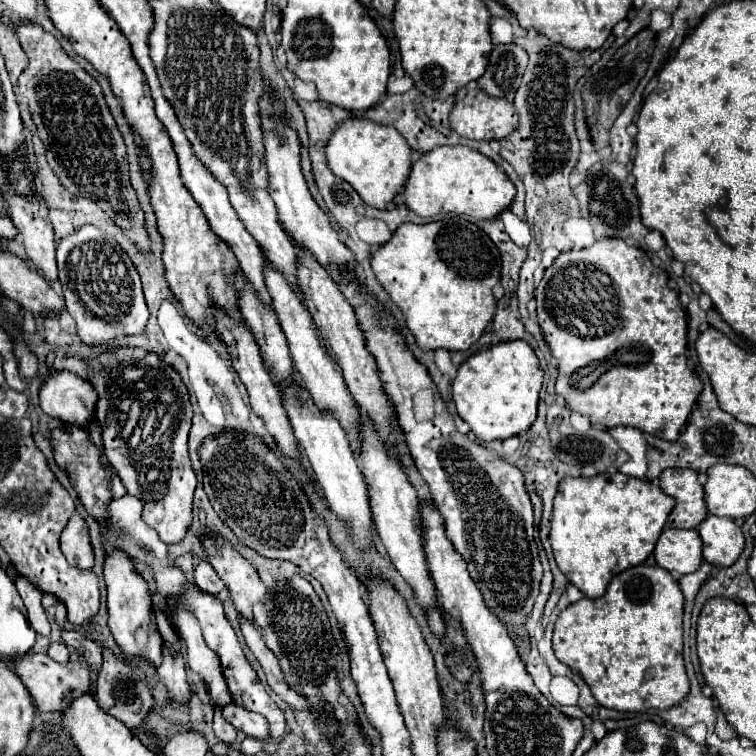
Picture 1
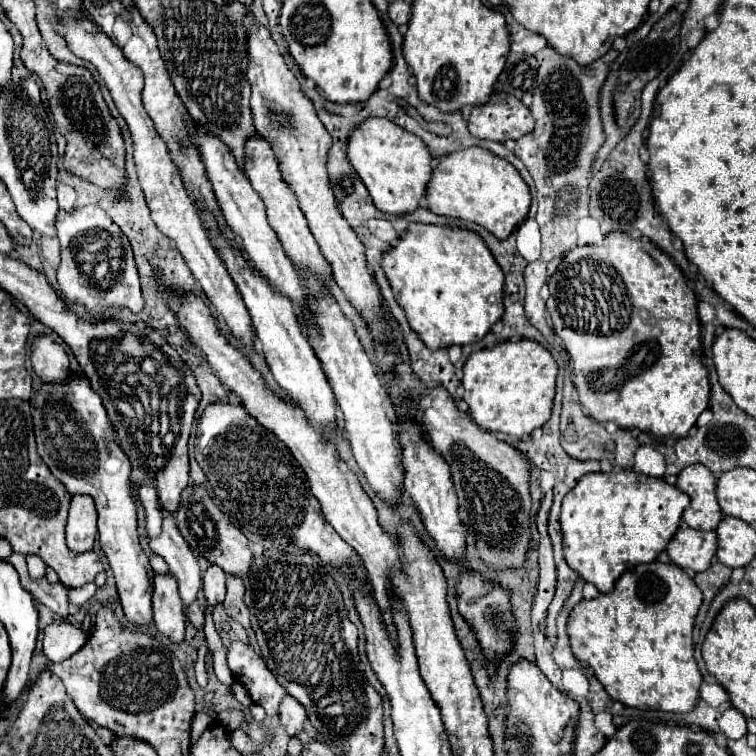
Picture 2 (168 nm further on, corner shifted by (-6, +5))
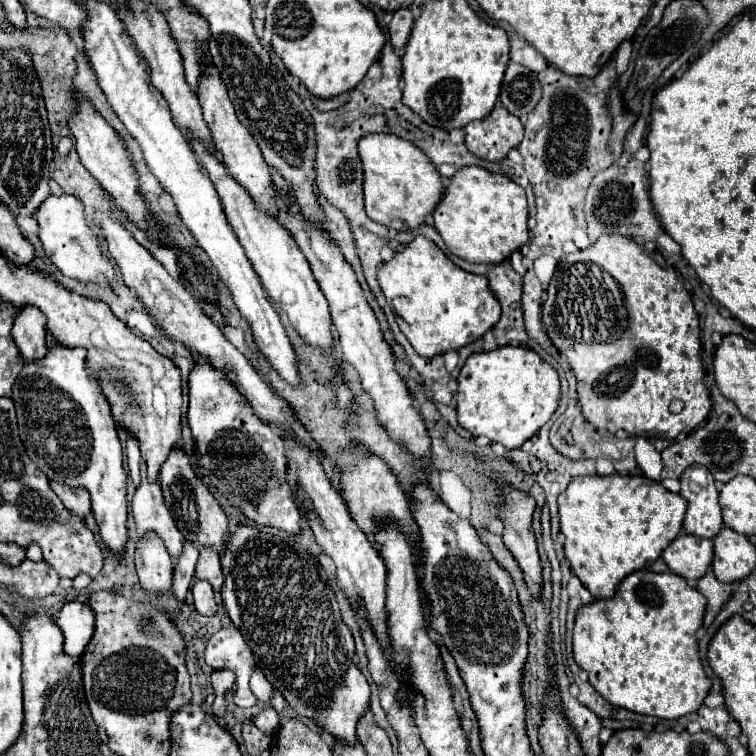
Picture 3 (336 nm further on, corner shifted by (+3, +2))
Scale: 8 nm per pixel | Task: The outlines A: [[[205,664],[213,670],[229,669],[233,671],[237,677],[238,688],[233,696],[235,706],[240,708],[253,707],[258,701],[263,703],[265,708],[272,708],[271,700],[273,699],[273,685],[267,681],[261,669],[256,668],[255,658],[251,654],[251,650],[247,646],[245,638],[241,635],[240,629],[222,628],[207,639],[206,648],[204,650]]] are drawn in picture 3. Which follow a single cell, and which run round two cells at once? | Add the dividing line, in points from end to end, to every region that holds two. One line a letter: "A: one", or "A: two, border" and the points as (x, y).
A: two, border (256, 668), (249, 679), (249, 686), (258, 700)

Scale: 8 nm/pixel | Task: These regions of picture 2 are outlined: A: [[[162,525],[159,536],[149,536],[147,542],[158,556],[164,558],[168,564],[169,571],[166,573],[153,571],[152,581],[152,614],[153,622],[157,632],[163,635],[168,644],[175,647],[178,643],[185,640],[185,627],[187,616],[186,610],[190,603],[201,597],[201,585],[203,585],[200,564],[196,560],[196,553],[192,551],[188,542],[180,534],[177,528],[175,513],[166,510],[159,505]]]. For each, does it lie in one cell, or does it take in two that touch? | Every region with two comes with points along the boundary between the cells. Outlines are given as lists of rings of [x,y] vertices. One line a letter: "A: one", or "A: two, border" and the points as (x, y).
A: two, border (169, 571), (173, 573), (177, 581), (179, 597), (184, 608)

